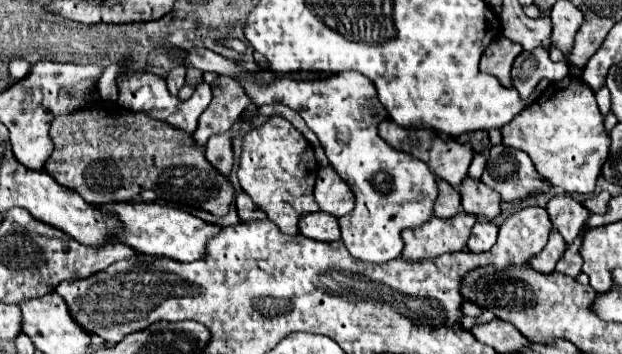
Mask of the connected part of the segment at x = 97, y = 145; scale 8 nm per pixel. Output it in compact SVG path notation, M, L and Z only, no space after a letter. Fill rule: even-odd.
M98 102L86 110L78 110L68 116L56 116L50 136L54 140L54 152L46 160L44 170L58 184L78 192L88 204L128 202L140 190L154 190L168 204L172 202L182 208L200 208L214 216L224 216L234 202L234 186L210 162L206 162L206 148L200 148L188 132L180 132L178 128L162 120L154 120L144 112L132 112L118 104Z

